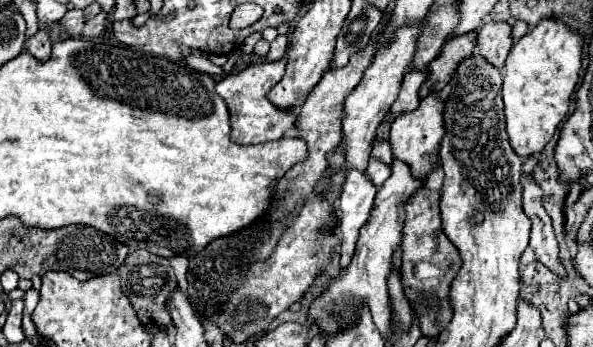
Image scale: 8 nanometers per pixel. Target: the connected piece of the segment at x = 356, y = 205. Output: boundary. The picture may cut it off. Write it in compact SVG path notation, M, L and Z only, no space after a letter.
M348 170L344 186L342 186L342 196L338 210L342 210L342 222L340 222L340 232L342 232L342 246L340 246L340 268L348 268L356 240L358 240L358 230L366 224L372 204L376 196L376 186L370 182L366 172L358 170Z

